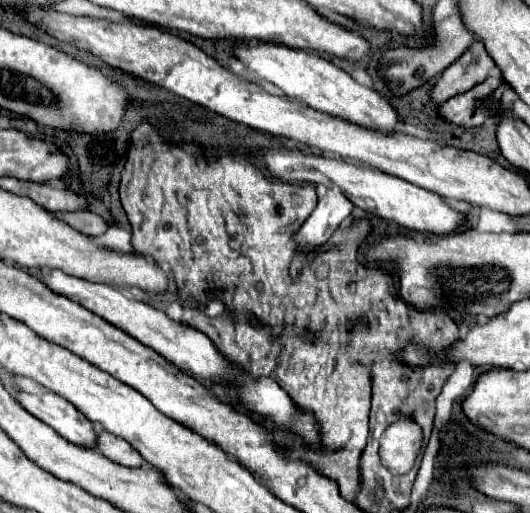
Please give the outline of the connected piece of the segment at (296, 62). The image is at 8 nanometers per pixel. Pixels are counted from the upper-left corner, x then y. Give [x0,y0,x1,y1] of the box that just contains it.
[235,43,401,133]

